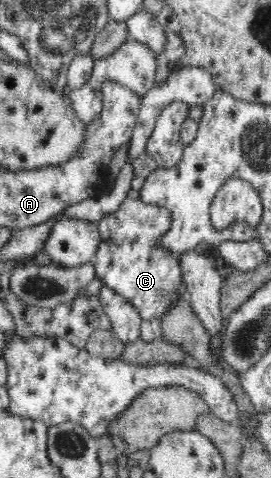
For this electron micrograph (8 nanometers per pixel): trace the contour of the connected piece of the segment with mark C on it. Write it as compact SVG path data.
M134 176L117 212L103 216L98 223L100 244L91 261L103 286L135 303L143 320L153 320L161 319L187 292L182 284L181 268L178 268L180 254L172 253L160 244L160 238L172 224L171 214L165 208L143 202L140 199L143 186L144 179Z

